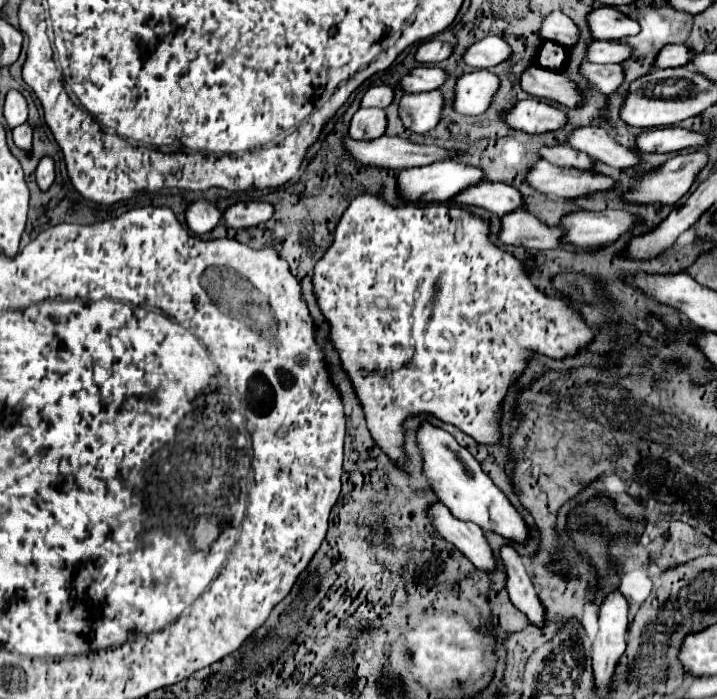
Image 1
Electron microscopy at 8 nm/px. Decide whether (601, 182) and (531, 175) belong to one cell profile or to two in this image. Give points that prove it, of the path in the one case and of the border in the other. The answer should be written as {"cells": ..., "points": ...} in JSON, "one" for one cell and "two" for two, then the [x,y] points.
{"cells":"one","points":[[566,179]]}

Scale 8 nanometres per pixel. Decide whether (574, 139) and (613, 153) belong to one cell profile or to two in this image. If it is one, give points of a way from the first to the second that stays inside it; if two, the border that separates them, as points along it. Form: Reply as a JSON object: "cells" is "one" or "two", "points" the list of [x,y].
{"cells":"one","points":[[594,145]]}

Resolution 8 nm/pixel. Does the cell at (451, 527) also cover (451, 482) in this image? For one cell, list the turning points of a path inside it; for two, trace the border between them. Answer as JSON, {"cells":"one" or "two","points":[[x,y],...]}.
{"cells":"two","points":[[437,501],[443,502],[448,506],[452,511],[453,517],[475,522],[483,529]]}

